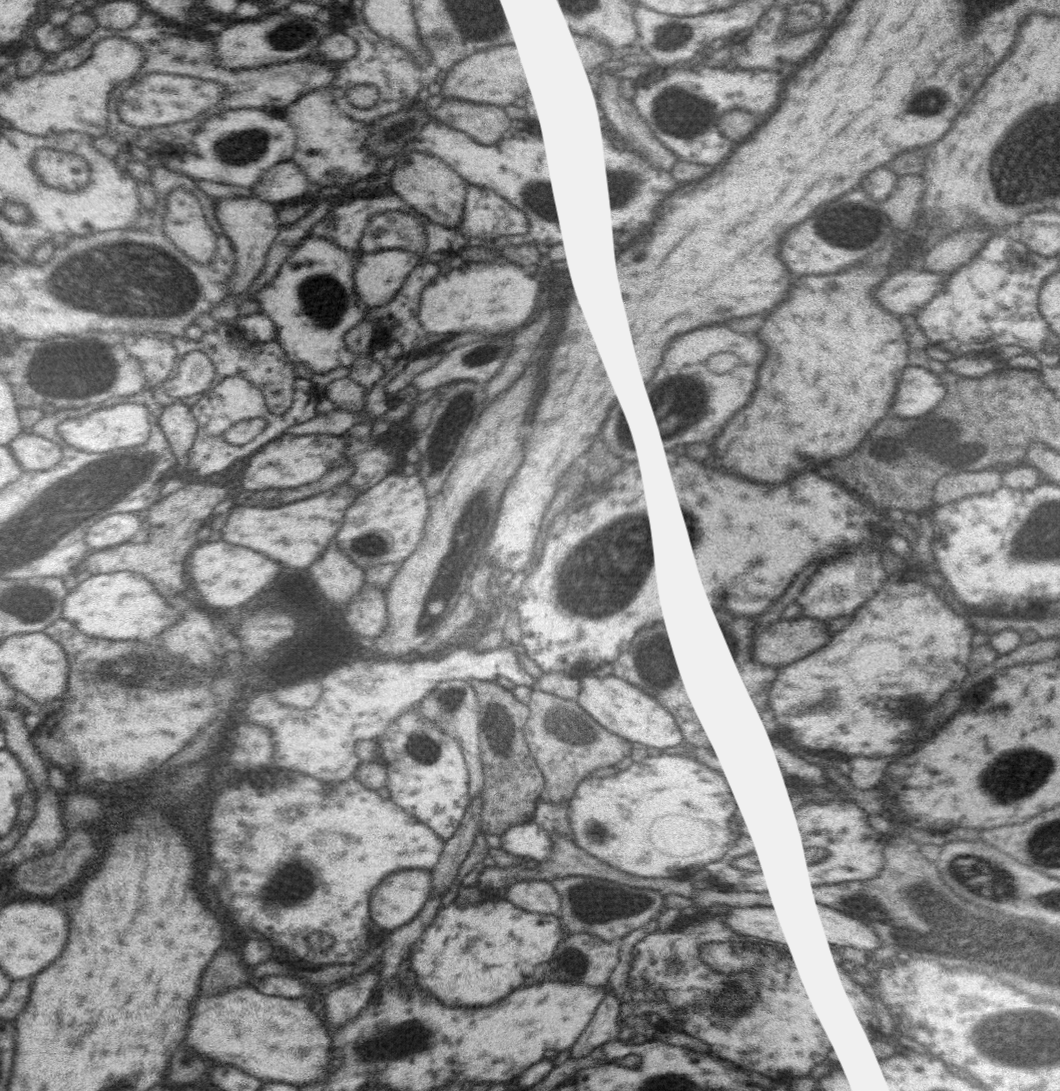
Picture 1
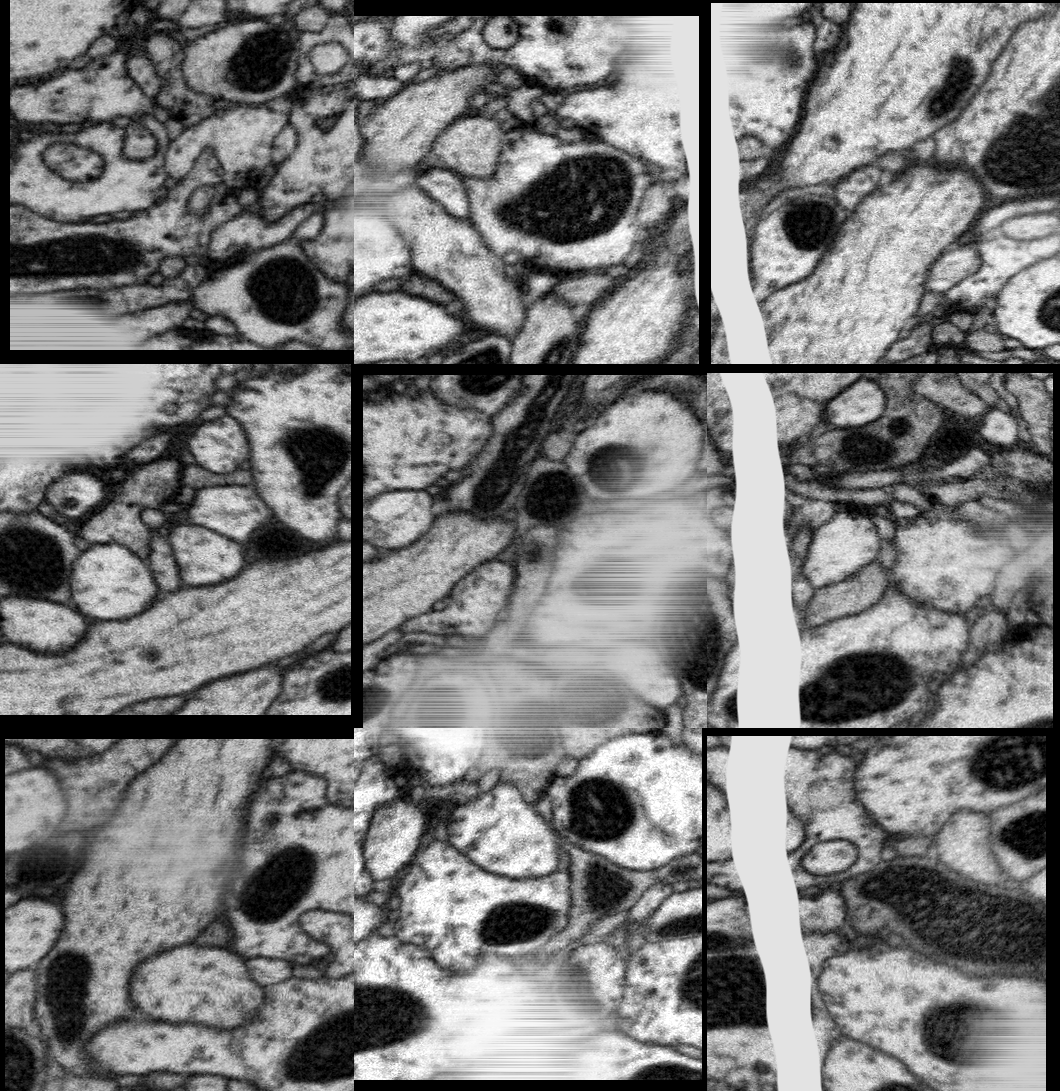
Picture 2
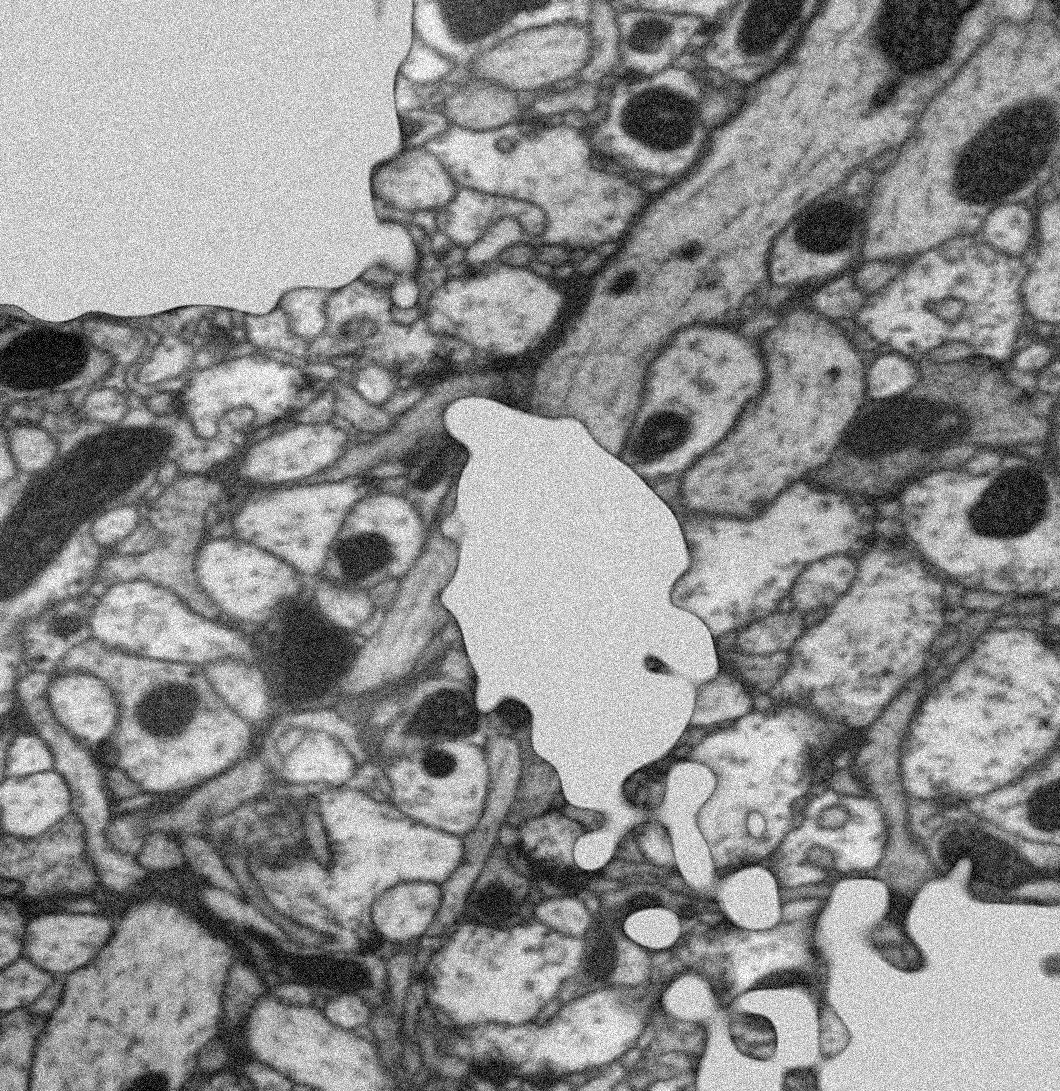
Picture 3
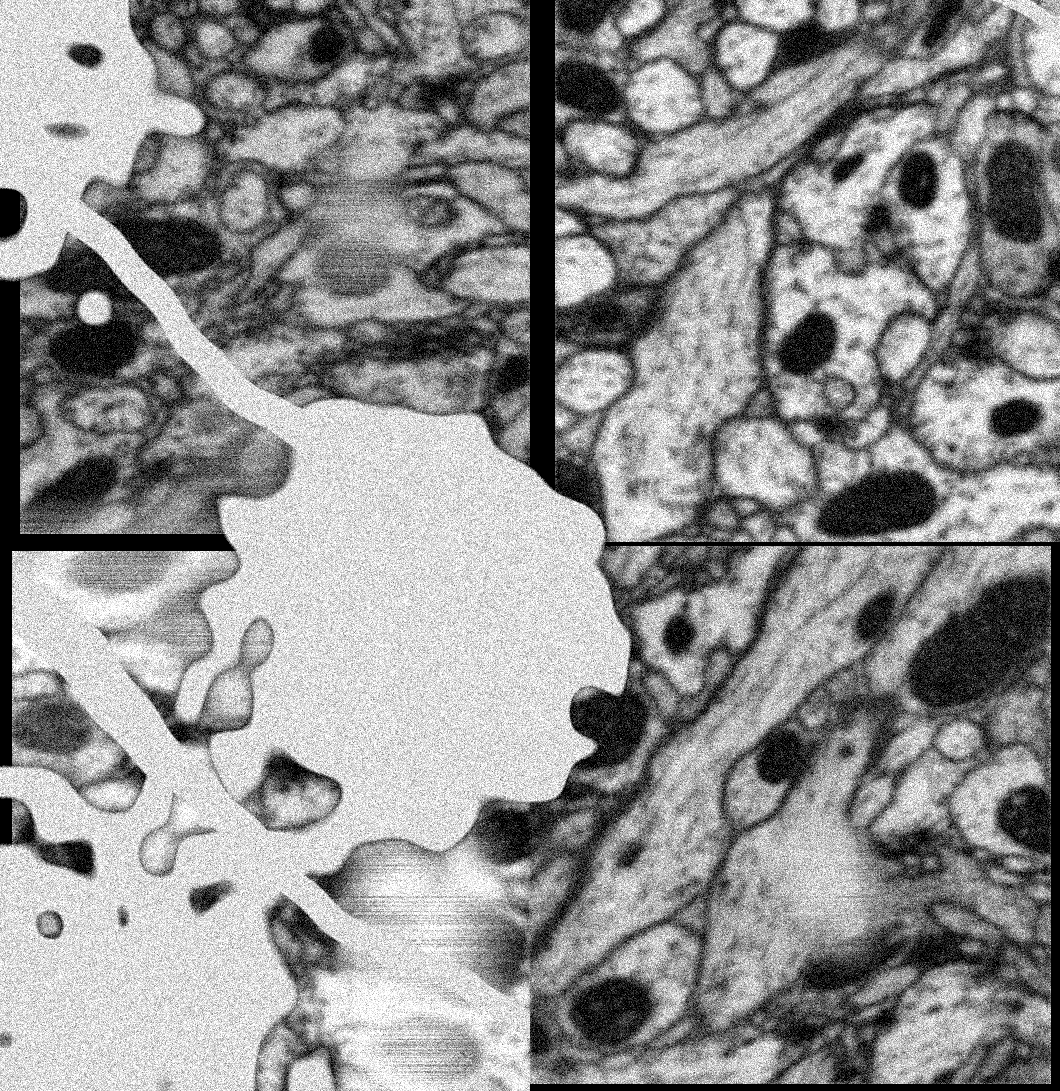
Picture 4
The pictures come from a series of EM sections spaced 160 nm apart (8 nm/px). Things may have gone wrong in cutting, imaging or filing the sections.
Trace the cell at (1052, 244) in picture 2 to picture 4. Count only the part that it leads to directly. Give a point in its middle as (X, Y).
(919, 812)

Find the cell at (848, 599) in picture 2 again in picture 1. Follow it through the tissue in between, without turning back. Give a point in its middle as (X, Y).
(781, 645)

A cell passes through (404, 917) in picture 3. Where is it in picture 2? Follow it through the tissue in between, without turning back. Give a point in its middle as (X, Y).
(396, 833)

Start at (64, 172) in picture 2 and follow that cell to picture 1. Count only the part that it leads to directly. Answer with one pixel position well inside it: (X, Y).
(53, 168)

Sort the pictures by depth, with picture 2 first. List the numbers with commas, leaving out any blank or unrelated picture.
2, 4, 1, 3

